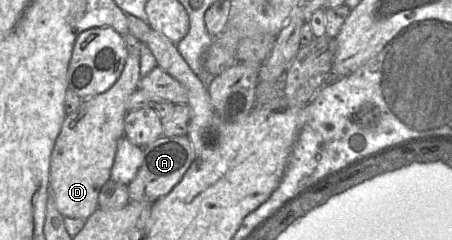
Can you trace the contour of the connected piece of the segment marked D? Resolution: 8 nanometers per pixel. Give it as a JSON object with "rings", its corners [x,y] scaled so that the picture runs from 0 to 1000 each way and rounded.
{"rings":[[[285,221],[263,329],[239,379],[197,413],[184,413],[177,446],[164,471],[146,479],[113,642],[108,771],[126,875],[142,908],[192,917],[215,875],[219,800],[243,750],[261,592],[277,567],[279,421],[308,367],[310,329],[310,229]]]}

